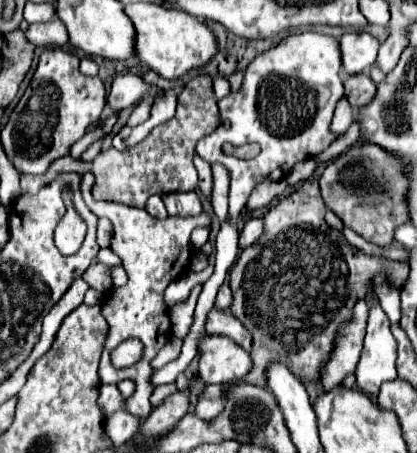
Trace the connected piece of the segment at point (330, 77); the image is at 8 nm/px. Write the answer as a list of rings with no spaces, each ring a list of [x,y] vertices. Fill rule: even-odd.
[[[302,32],[282,38],[276,46],[268,48],[264,54],[256,56],[246,72],[244,82],[238,92],[218,100],[220,108],[220,124],[218,128],[202,138],[196,146],[196,154],[202,156],[206,162],[220,162],[230,170],[230,208],[228,208],[228,220],[222,222],[220,232],[216,236],[216,266],[214,274],[208,282],[204,282],[198,306],[196,306],[196,318],[192,324],[190,334],[184,338],[184,346],[180,356],[170,362],[168,366],[154,370],[152,374],[152,386],[170,384],[176,380],[176,374],[184,372],[186,366],[196,356],[196,338],[200,334],[206,334],[204,322],[206,322],[206,310],[214,306],[216,290],[224,282],[226,272],[234,264],[238,256],[238,220],[240,210],[248,202],[248,196],[252,188],[262,180],[282,180],[290,174],[292,166],[296,162],[302,162],[306,158],[312,158],[326,150],[334,142],[334,134],[330,134],[330,122],[336,108],[336,102],[342,98],[344,88],[340,80],[340,48],[338,40],[332,36],[316,34],[316,32]],[[230,142],[234,146],[246,144],[246,142],[258,142],[260,144],[260,156],[250,160],[238,160],[234,156],[226,156],[222,152],[222,144]]]

